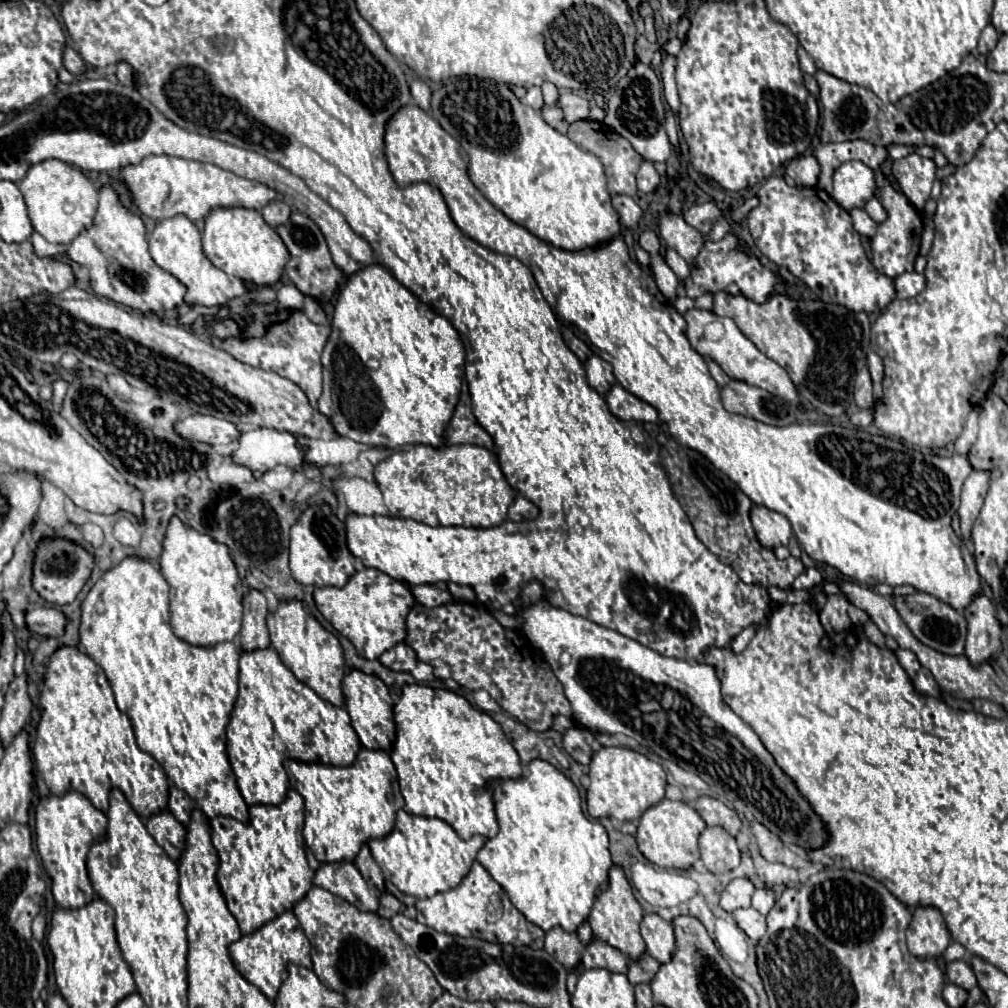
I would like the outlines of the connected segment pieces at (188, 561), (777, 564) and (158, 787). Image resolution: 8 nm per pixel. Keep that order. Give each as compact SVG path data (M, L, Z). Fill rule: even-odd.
M175 516L165 534L159 566L169 584L171 628L177 638L191 646L211 648L219 642L233 640L239 634L243 616L243 586L225 544L219 544L207 534L185 526Z
M669 440L663 448L663 466L669 474L673 492L687 512L697 538L713 552L721 562L729 564L743 582L759 584L759 586L777 586L781 590L789 590L795 576L787 568L785 560L777 560L771 550L763 548L753 532L749 510L751 500L711 462L689 448L677 446L675 440Z
M63 646L49 658L45 680L41 686L41 708L43 708L43 716L37 726L37 740L35 740L33 754L35 754L37 770L39 770L41 778L45 780L45 784L49 786L51 794L63 796L65 792L75 790L75 792L81 792L83 796L87 796L97 810L107 812L109 792L113 788L117 788L123 792L123 796L127 798L131 808L143 818L149 818L149 816L155 816L159 812L167 810L169 780L167 780L163 768L157 764L157 760L151 754L139 750L139 746L135 744L131 722L117 708L107 676L79 648ZM157 768L159 768L159 776L153 776L153 772Z

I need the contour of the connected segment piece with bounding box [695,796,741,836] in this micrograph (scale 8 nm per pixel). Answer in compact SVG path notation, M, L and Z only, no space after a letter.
M701 796L695 802L695 810L701 814L701 818L705 820L707 826L721 826L729 834L737 836L737 832L741 828L741 820L739 820L737 812L733 808L727 808L721 800Z

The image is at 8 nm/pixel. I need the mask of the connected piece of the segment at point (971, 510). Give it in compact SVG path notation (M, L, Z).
M973 470L963 484L961 506L959 506L957 514L959 514L959 520L961 520L961 534L967 540L971 538L971 528L973 528L975 518L979 516L987 488L989 488L989 480L983 480L983 474L977 472L977 470Z

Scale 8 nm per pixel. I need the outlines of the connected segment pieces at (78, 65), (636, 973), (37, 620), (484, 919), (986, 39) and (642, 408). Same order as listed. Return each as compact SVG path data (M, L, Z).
M65 46L65 52L63 52L63 66L65 66L65 70L69 70L73 76L83 74L83 72L87 70L83 58L81 58L71 46Z
M645 954L637 962L629 960L629 974L627 974L627 978L629 978L629 982L633 986L637 986L637 984L651 984L651 980L657 974L657 970L659 970L659 962L655 958L651 958L649 954Z
M35 608L27 612L27 628L39 636L63 636L67 618L57 608Z
M475 862L471 872L463 878L463 882L443 894L435 894L427 900L417 900L417 922L425 924L437 932L461 936L461 938L479 938L493 944L513 944L513 946L529 946L533 950L543 948L545 932L539 926L527 922L527 918L507 900L507 892L491 878L491 874Z
M989 24L989 26L985 26L985 30L981 32L981 38L979 38L979 54L989 54L993 48L995 48L995 44L997 44L997 38L999 38L999 34L997 34L997 30Z
M613 384L609 392L605 394L605 402L611 410L611 414L619 420L637 420L637 422L655 422L657 410L649 406L647 402L639 400L637 396L629 394L621 384Z

